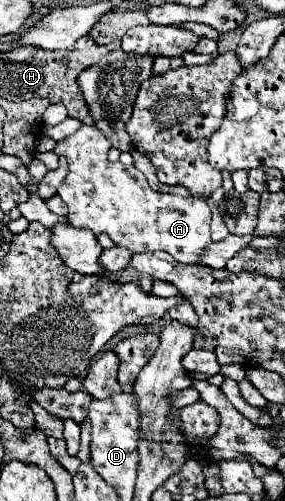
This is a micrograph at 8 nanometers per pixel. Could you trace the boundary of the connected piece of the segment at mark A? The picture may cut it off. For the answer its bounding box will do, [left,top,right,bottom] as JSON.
[55,126,211,264]

